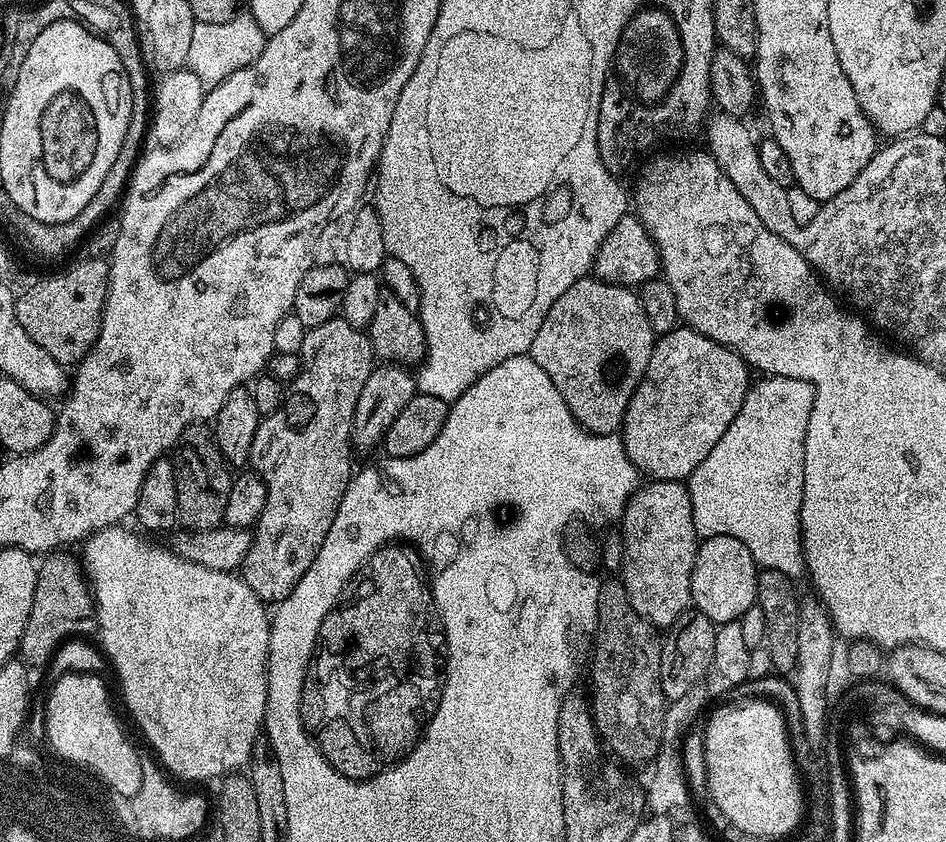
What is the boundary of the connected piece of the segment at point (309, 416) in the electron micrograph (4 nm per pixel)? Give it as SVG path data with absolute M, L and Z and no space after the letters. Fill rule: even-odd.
M343 318L327 320L322 322L322 326L314 326L307 329L298 355L300 358L300 374L294 377L287 385L284 394L284 404L279 410L261 419L258 430L254 434L254 442L250 446L250 454L248 455L251 471L258 473L266 482L266 494L268 497L266 498L266 506L262 506L262 514L258 518L258 522L255 524L254 531L252 532L250 550L246 554L242 565L242 578L246 582L246 586L250 586L250 590L254 590L254 594L258 594L258 598L268 606L279 604L280 601L285 600L290 594L290 590L294 590L294 586L298 586L302 574L306 574L306 570L310 570L310 562L314 562L314 554L318 554L318 546L322 546L322 538L326 538L326 534L330 530L330 522L334 522L334 514L338 514L338 506L342 502L342 494L346 494L348 483L352 481L354 475L354 467L352 468L354 406L358 406L358 397L362 394L362 386L366 386L366 378L370 378L374 367L374 353L372 351L372 344L368 340L367 331L360 329L359 332L350 321L343 320Z

